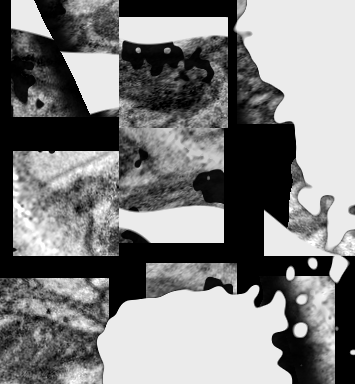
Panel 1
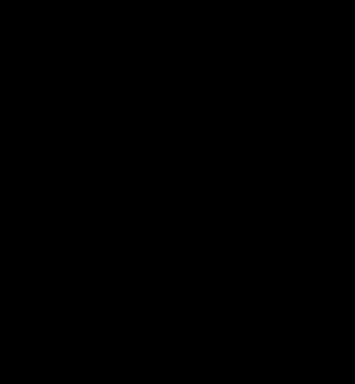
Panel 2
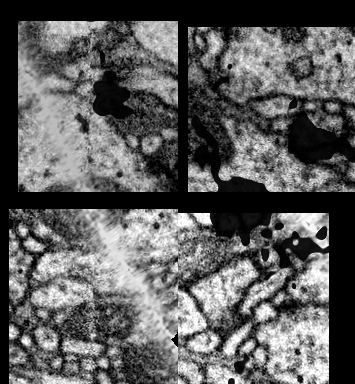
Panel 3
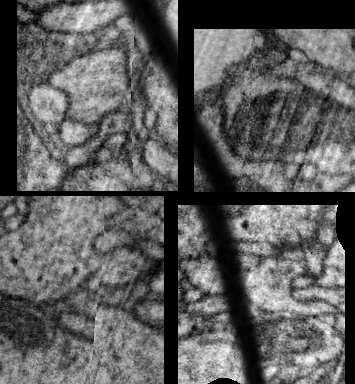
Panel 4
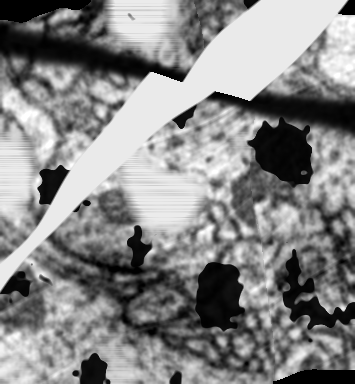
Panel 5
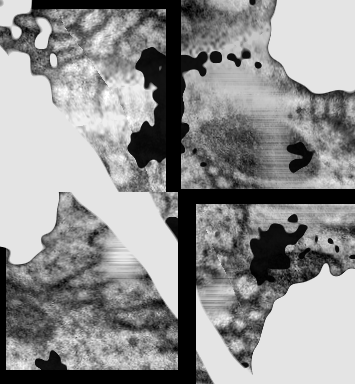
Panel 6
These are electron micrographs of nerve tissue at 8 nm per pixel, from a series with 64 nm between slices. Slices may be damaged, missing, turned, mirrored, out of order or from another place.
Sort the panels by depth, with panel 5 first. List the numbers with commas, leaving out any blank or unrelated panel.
5, 3, 6, 1, 4

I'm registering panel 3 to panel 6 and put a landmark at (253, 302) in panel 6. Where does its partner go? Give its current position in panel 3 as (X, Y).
(48, 349)

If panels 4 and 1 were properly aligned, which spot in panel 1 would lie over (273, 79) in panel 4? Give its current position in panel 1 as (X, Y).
(10, 308)

